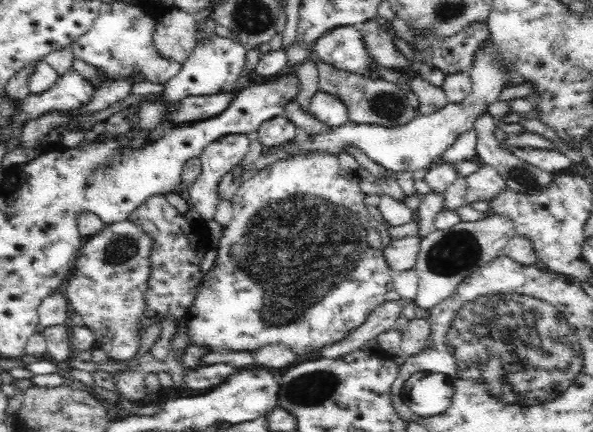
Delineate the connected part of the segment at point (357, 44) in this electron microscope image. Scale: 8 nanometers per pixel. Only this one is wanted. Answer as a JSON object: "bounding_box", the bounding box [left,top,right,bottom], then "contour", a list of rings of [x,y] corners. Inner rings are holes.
{"bounding_box":[312,27,374,77],"contour":[[[331,27],[312,43],[317,57],[341,71],[372,77],[374,61],[368,57],[362,34],[354,27]]]}

